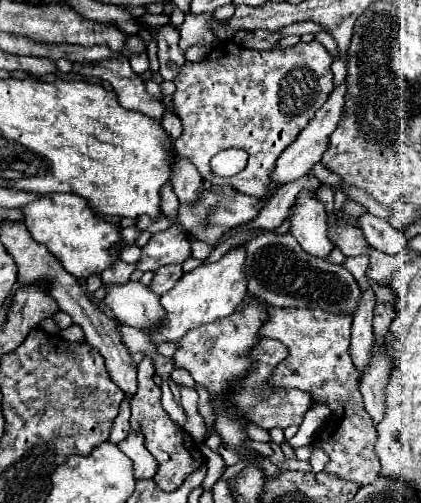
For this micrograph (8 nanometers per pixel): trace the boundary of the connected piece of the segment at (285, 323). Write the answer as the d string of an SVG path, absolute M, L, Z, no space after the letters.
M271 307L269 321L261 327L261 337L283 341L289 349L289 357L277 366L275 375L271 375L271 383L275 383L275 387L283 385L303 389L311 393L317 405L327 405L331 409L331 419L327 419L329 439L321 439L313 445L297 449L297 459L307 461L311 457L311 451L319 447L331 459L325 467L327 473L335 473L345 481L367 485L375 483L381 465L373 451L373 443L377 439L375 423L363 407L363 399L359 393L359 371L355 371L353 359L349 355L351 321L351 315L327 315L327 311L315 309Z

